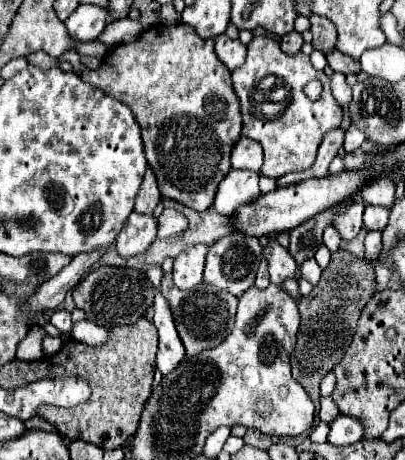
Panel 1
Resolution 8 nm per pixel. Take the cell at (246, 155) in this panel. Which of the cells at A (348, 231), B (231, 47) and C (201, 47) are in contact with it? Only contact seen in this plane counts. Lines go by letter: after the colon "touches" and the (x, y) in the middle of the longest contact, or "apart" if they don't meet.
A: apart
B: apart
C: touches (231, 152)

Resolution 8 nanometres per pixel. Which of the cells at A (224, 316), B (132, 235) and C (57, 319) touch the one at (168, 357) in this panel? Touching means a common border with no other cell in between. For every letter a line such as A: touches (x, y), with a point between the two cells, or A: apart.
A: touches (173, 321)
B: apart
C: apart

